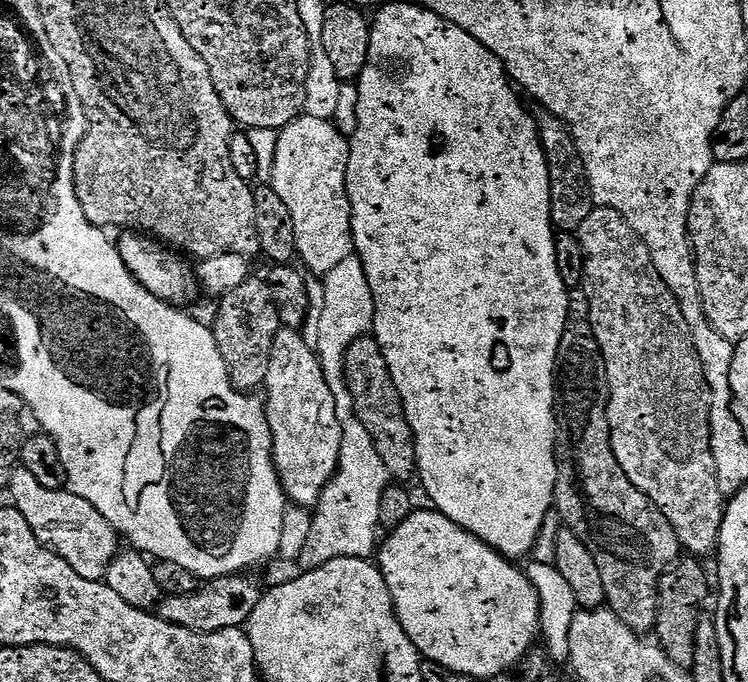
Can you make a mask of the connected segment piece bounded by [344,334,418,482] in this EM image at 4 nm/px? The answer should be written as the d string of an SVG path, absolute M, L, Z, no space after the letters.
M371 334L363 336L350 346L346 354L344 377L354 398L356 417L366 426L374 442L374 450L378 450L378 458L386 462L389 477L396 482L415 481L418 473L414 434L410 430L410 422L406 418L398 386L394 386L394 378L390 378L390 366L386 366L386 354L382 354L382 346L378 346L375 336Z

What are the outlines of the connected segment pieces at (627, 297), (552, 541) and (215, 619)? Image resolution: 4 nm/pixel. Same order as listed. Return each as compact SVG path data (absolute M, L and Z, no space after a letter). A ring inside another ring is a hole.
M593 207L592 213L586 217L586 222L582 222L582 226L575 234L582 242L582 254L586 258L582 285L586 298L590 302L590 310L586 314L586 319L594 330L594 338L598 338L598 346L602 350L602 358L606 362L608 421L610 422L610 442L614 450L614 458L618 458L618 466L622 466L626 478L630 478L630 482L634 482L634 486L638 486L638 490L642 490L642 494L646 494L646 498L650 498L650 502L654 502L654 506L658 506L658 510L662 510L662 514L666 514L670 526L674 526L674 530L678 534L681 549L685 553L697 558L705 558L704 556L710 555L711 552L713 555L720 543L726 498L718 486L718 470L714 466L714 454L710 450L710 410L714 406L714 401L710 386L706 382L702 358L698 358L698 350L694 346L694 334L690 330L686 318L682 318L678 298L674 298L670 286L666 286L666 282L662 282L662 274L658 274L658 270L654 266L654 258L650 258L650 250L646 246L646 242L642 242L642 238L638 238L638 234L634 234L634 230L626 222L626 218L622 218L622 214L618 214L618 210Z
M553 510L546 514L546 522L542 522L542 530L536 539L534 557L540 564L527 565L526 571L534 590L538 594L540 603L540 636L542 644L548 649L553 661L562 662L568 660L570 654L570 626L574 626L574 618L578 611L578 605L574 598L574 590L566 583L566 578L558 574L556 569L556 547L558 546L558 534L562 527L560 513Z
M252 574L219 576L216 580L201 583L190 594L165 595L156 605L154 612L174 626L182 626L195 632L244 628L250 614L254 614L254 606L258 606L261 595L262 587L260 588L259 582Z

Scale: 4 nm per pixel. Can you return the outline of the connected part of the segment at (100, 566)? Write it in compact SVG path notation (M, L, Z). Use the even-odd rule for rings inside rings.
M22 466L17 468L6 492L12 495L14 507L26 522L30 522L30 530L34 530L38 542L74 566L74 571L82 574L82 578L104 580L107 577L112 560L121 551L122 540L110 522L106 522L106 518L102 518L86 498L78 498L67 490L46 490L46 486L42 486L42 482Z

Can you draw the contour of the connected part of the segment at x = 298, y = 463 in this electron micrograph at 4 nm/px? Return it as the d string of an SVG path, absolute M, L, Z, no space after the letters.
M281 327L280 333L274 338L274 350L270 350L270 370L266 370L266 378L262 385L263 391L268 391L266 395L266 407L268 409L268 421L270 422L270 432L272 434L272 457L276 463L276 469L280 475L280 481L284 487L285 497L289 501L292 500L300 508L315 509L317 502L322 498L322 494L326 490L326 486L336 476L336 468L340 465L340 451L342 450L342 426L338 422L338 410L334 402L334 394L330 390L330 386L326 383L326 378L322 374L322 366L320 365L320 357L316 354L316 349L306 346L306 338L303 331L294 328Z

